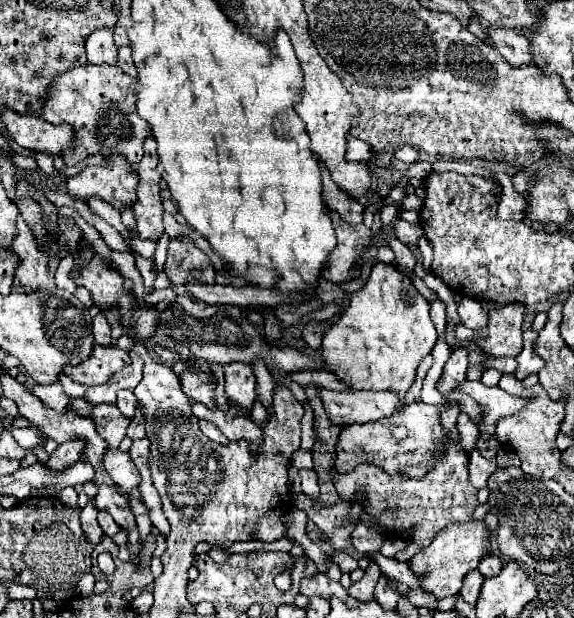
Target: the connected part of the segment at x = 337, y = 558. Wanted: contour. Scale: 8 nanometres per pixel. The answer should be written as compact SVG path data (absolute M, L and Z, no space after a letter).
M332 552L332 554L328 554L330 556L330 560L342 570L342 574L350 574L352 570L356 570L356 566L358 566L358 562L350 556L350 554L346 554L346 552Z

